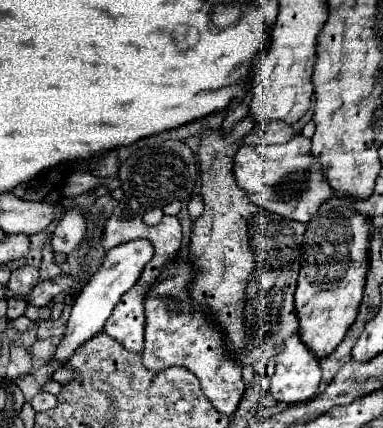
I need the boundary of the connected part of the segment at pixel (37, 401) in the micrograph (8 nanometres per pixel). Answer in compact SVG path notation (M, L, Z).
M39 392L33 396L31 400L31 406L35 412L45 412L45 410L51 410L57 406L57 398L53 394L47 394L47 392Z

